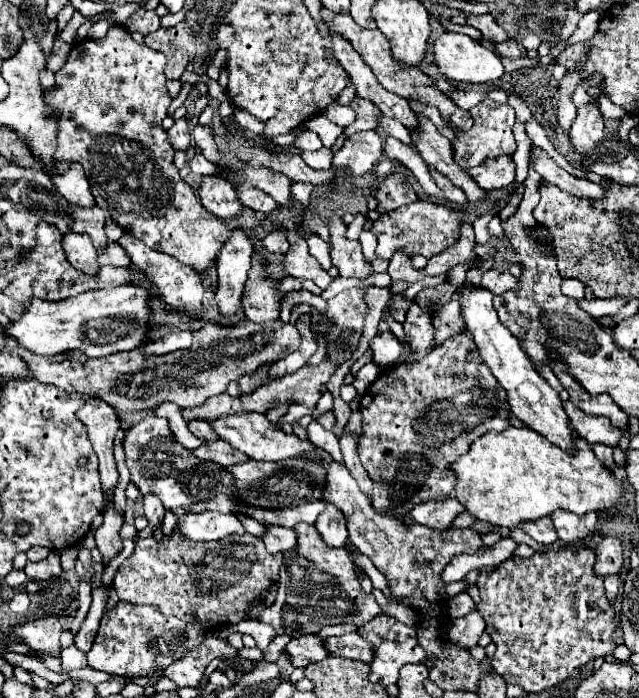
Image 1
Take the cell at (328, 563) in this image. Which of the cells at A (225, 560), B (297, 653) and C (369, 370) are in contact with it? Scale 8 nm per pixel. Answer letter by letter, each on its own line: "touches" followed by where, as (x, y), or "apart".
A: touches (280, 567)
B: touches (303, 634)
C: apart

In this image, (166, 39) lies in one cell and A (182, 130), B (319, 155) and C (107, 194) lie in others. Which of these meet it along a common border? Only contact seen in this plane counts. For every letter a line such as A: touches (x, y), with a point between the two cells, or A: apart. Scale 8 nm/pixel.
A: apart
B: apart
C: touches (163, 55)

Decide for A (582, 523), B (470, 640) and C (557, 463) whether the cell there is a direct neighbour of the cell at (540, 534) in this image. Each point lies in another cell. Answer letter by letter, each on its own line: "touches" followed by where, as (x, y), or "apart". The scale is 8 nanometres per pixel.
A: touches (554, 528)
B: apart
C: touches (533, 519)

